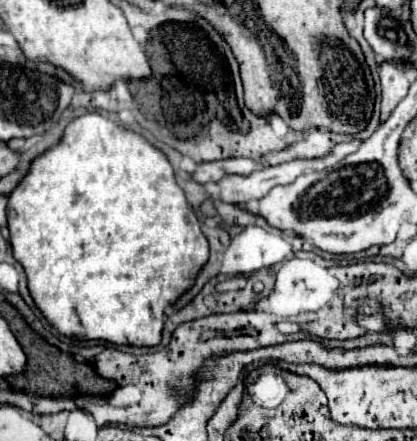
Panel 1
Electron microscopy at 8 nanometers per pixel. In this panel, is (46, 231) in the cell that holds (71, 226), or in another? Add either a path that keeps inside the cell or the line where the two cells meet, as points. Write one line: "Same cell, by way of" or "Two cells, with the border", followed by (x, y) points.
Same cell, by way of (58, 225)

